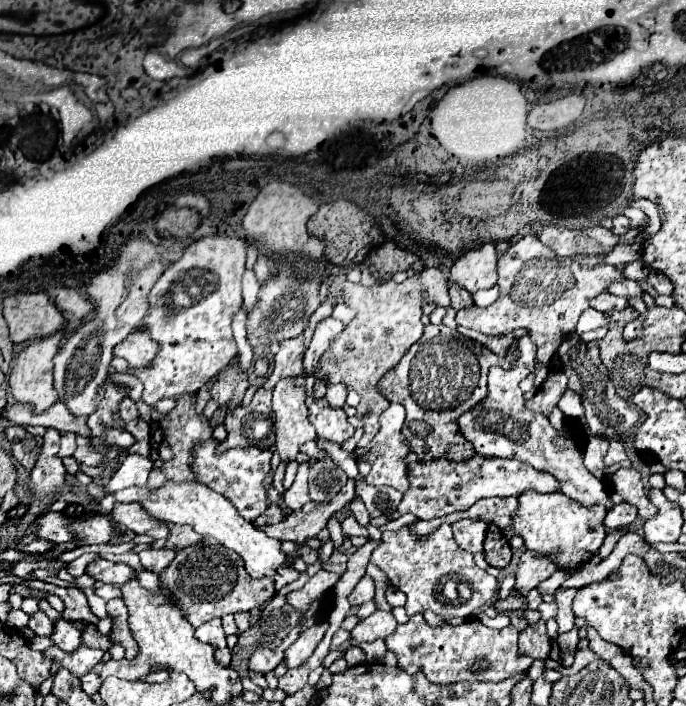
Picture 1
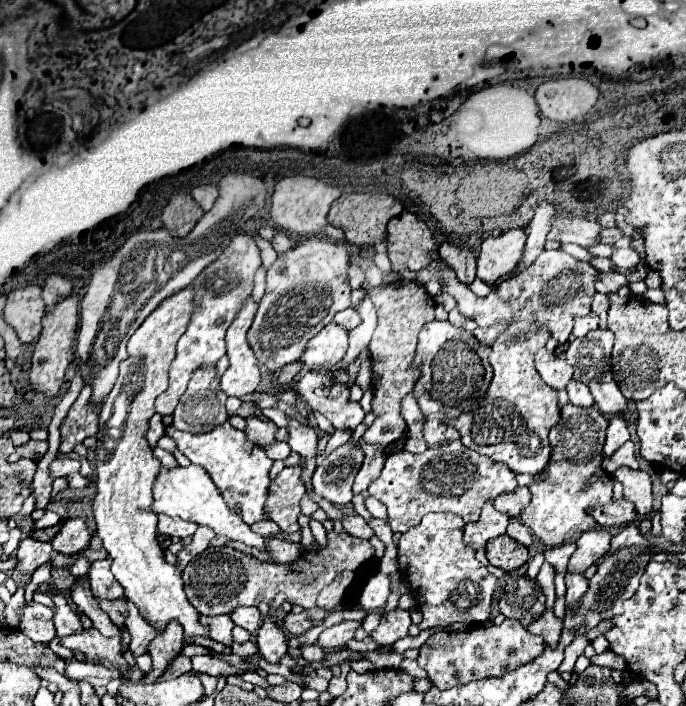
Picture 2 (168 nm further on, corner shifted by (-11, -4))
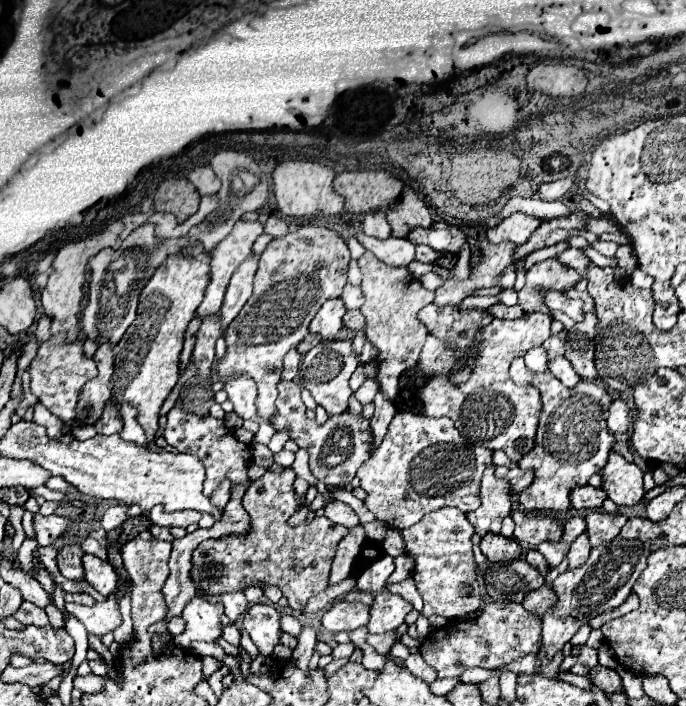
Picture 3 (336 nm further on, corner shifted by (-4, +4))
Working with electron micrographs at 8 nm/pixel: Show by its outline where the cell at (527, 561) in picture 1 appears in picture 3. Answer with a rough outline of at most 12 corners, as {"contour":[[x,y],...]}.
{"contour":[[590,512],[586,530],[592,546],[608,544],[626,524],[626,514]]}

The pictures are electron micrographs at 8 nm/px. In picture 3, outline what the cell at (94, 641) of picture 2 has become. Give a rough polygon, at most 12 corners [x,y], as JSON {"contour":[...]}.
{"contour":[[116,594],[94,606],[66,604],[90,634],[104,636],[120,626]]}

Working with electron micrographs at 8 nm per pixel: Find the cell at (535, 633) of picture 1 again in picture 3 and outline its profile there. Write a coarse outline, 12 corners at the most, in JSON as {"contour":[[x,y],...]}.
{"contour":[[550,586],[528,592],[524,608],[544,616],[556,602]]}

